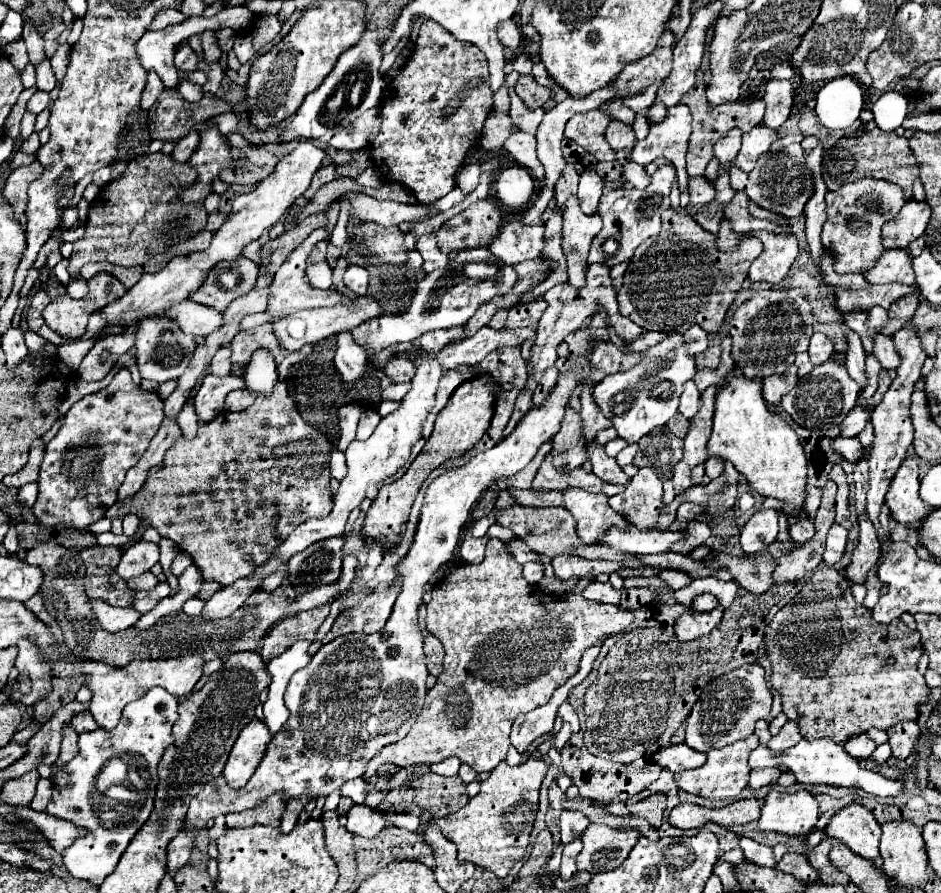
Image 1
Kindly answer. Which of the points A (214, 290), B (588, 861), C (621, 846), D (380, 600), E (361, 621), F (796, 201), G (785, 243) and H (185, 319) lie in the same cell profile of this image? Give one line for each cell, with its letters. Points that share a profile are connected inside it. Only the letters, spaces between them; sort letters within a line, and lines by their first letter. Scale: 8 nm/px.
A
B C
D E
F
G
H

